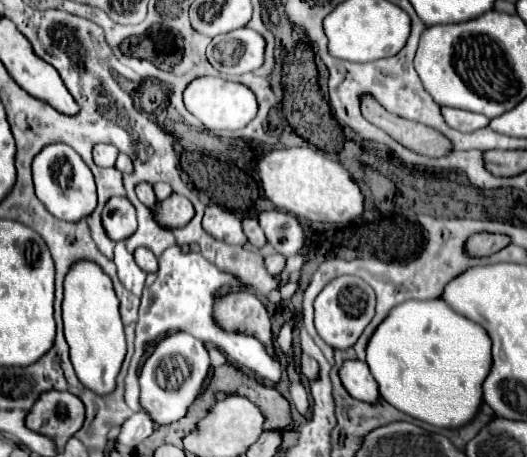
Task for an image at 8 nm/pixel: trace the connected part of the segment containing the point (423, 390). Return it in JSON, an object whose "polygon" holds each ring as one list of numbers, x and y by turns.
{"polygon":[[443,299,405,301,391,309,371,335,367,343,367,365,387,403,415,419,455,429,467,425,483,401,481,385,491,369,491,339,481,325,455,313]]}

